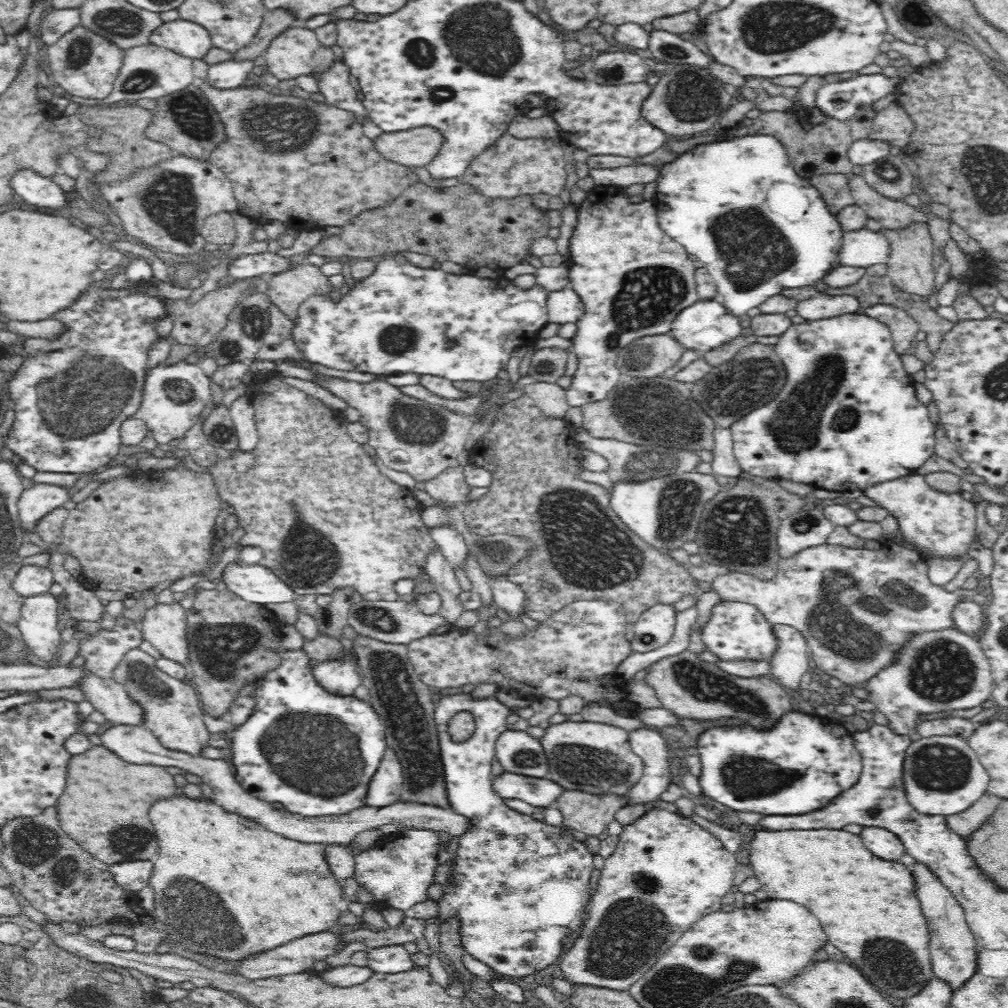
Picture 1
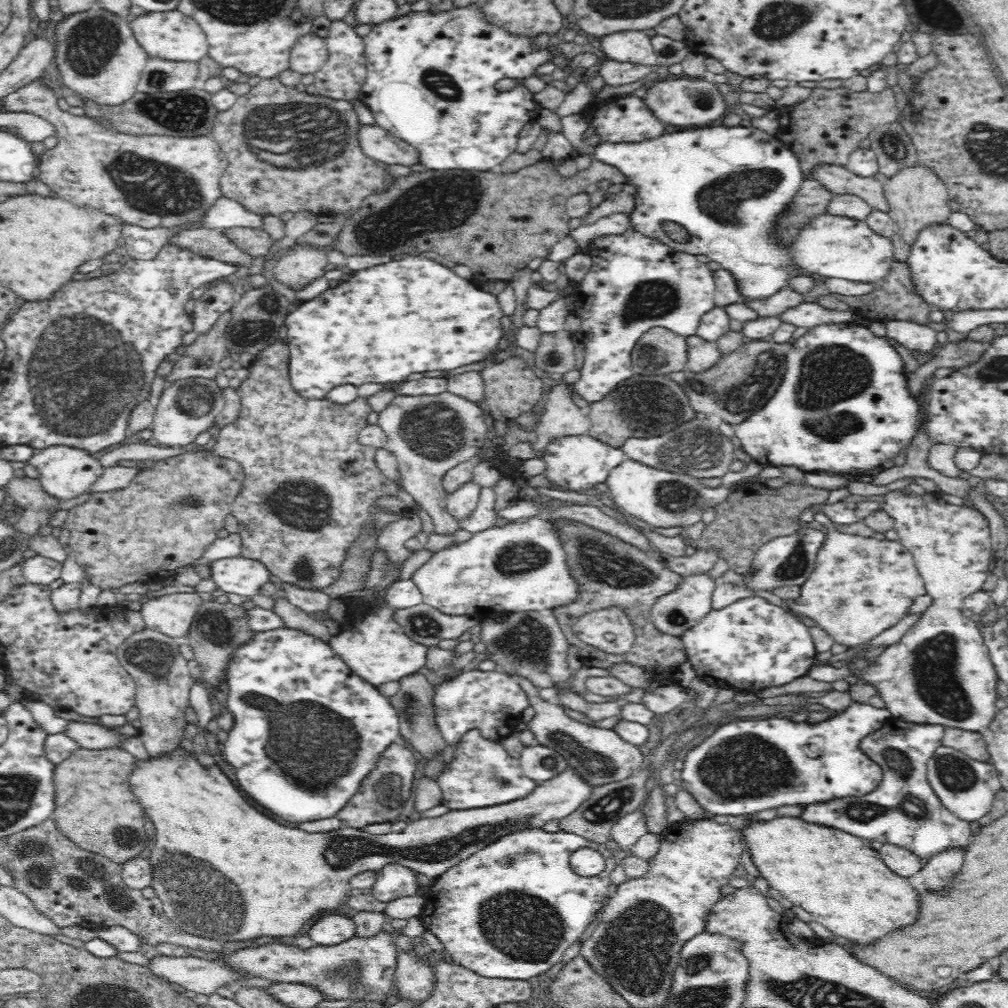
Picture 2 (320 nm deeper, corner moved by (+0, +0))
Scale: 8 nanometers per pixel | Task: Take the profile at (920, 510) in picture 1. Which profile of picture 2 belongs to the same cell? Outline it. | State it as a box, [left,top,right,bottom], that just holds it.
[809,488,999,731]

